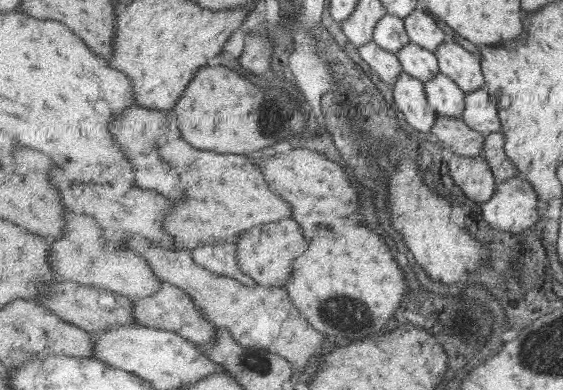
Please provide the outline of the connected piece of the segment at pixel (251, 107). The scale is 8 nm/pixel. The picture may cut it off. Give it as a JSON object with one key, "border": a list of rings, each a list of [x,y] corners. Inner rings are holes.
{"border":[[[205,66],[197,71],[197,79],[193,78],[193,83],[188,83],[187,89],[180,94],[180,99],[172,107],[175,112],[175,123],[179,123],[179,133],[181,139],[187,143],[193,143],[192,147],[197,147],[204,151],[215,151],[218,154],[249,153],[249,151],[259,151],[263,147],[269,147],[275,143],[275,139],[263,137],[261,135],[261,125],[259,125],[259,109],[263,101],[265,91],[257,85],[253,85],[247,77],[241,73],[235,73],[233,69],[226,66]]]}

